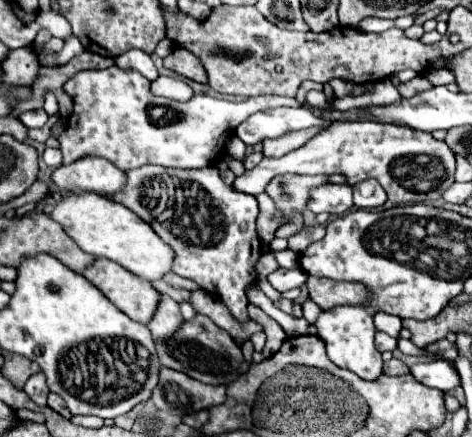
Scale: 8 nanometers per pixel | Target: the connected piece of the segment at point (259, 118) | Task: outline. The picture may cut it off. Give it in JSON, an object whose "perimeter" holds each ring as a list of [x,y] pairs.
{"perimeter":[[[277,107],[277,109],[267,109],[253,113],[249,119],[245,119],[237,129],[235,135],[245,143],[245,145],[257,145],[263,139],[277,139],[285,133],[299,131],[311,125],[323,125],[325,121],[317,119],[309,111],[297,107]]]}

